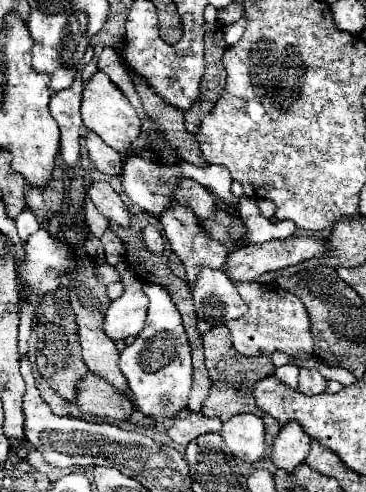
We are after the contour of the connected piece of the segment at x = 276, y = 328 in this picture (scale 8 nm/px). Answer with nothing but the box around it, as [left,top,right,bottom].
[226,283,314,359]

